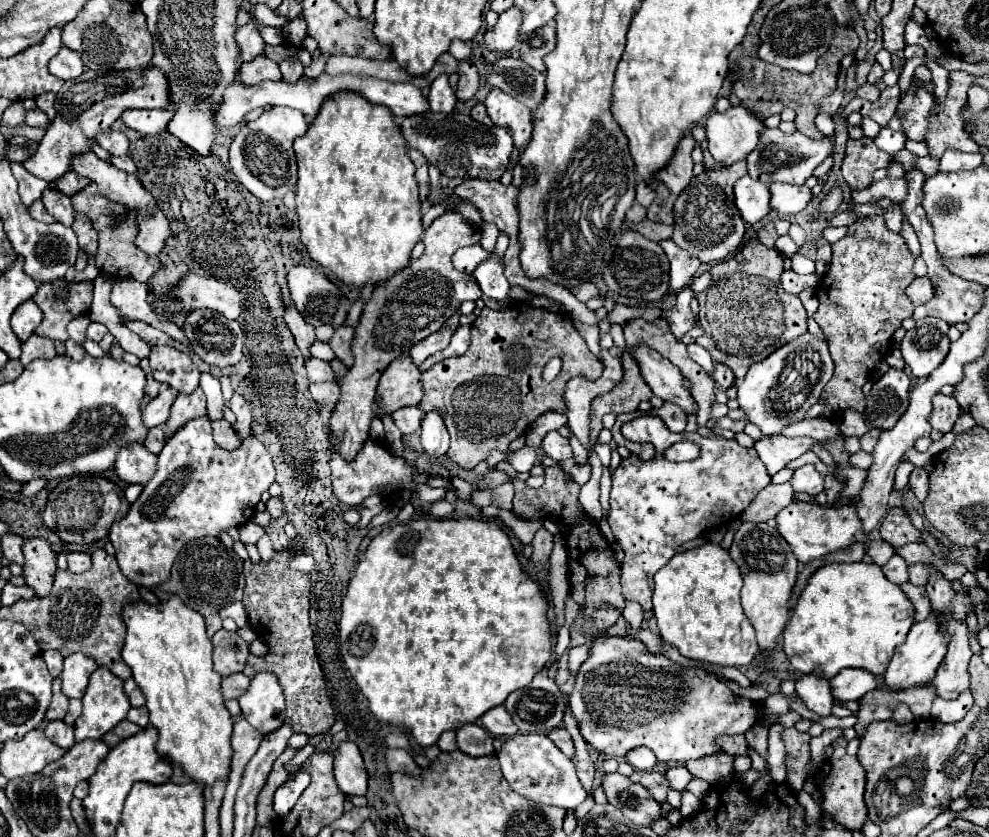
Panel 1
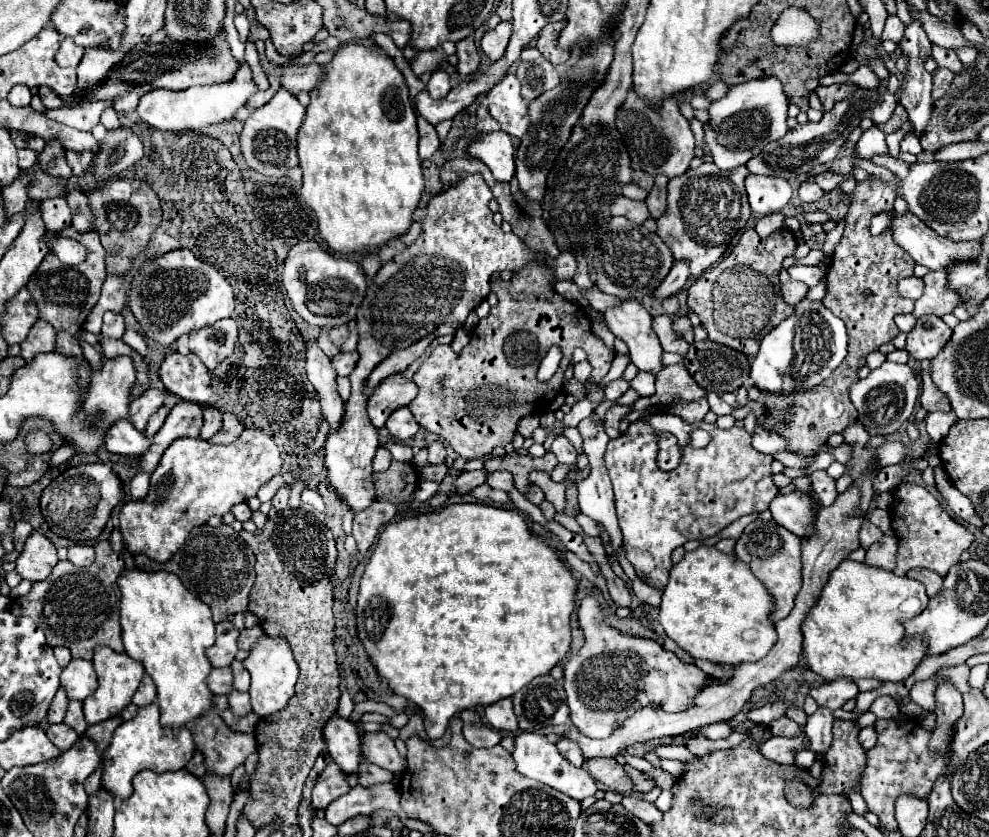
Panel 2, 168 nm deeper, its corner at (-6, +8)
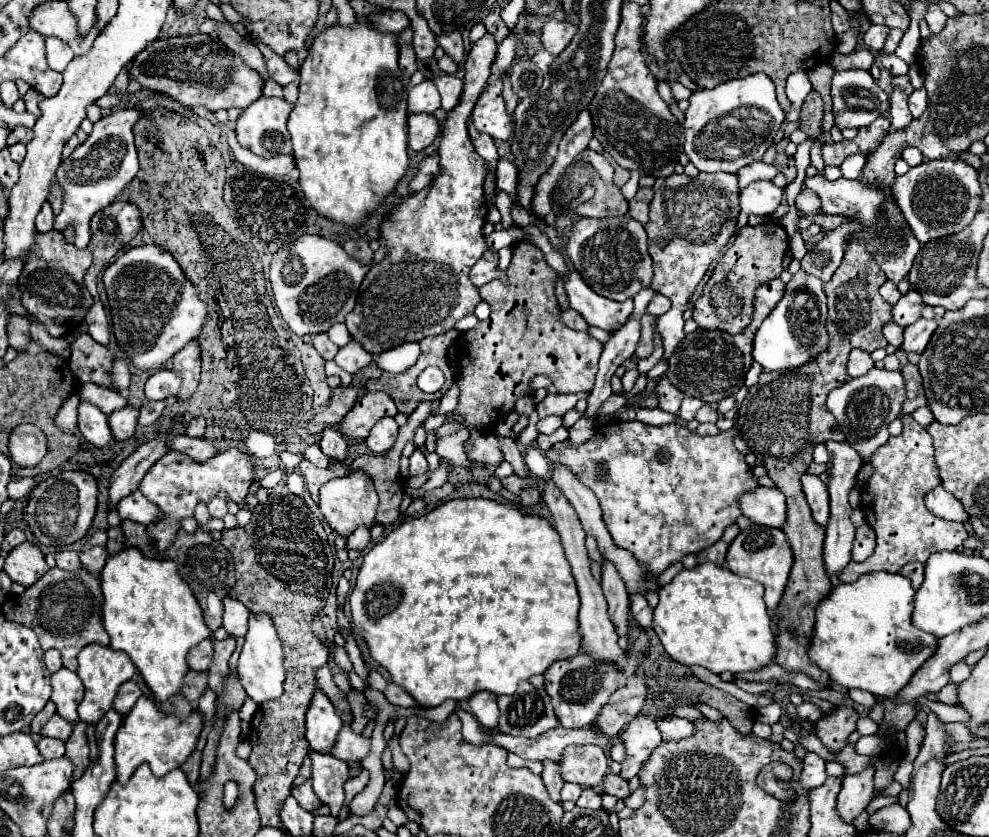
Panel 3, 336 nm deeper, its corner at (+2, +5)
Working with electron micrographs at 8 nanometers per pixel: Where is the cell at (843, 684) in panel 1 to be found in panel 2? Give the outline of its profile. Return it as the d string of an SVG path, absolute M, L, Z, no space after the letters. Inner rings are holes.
M836 679L832 683L826 683L826 685L810 691L810 695L818 703L818 707L828 707L830 711L836 711L838 707L844 705L844 701L854 699L858 693L860 693L858 687L848 679Z

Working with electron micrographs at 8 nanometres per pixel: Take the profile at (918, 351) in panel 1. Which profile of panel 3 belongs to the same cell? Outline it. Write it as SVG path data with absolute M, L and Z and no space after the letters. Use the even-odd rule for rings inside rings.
M920 318L918 322L914 322L912 326L904 328L904 340L902 340L902 346L900 350L904 350L906 354L908 352L916 352L916 354L922 354L924 348L928 346L934 330L936 330L936 320L926 320L926 318Z

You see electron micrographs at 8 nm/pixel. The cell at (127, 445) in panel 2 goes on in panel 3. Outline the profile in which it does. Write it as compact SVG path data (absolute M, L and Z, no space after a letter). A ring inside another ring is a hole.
M88 402L78 406L78 426L86 442L94 444L96 448L104 448L114 442L112 430L108 426L108 416Z

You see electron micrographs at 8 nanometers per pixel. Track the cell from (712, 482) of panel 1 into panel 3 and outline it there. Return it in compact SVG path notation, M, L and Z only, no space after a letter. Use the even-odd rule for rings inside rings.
M630 420L630 422L614 422L614 424L602 424L596 428L596 434L592 440L588 440L586 444L582 446L572 446L570 440L564 440L564 442L558 442L550 448L550 452L546 452L546 456L552 460L552 462L562 462L566 466L570 466L570 470L574 470L578 474L578 478L596 494L596 498L600 500L600 506L602 506L602 512L604 512L604 522L606 522L606 528L608 532L612 534L614 538L614 544L618 548L624 548L628 552L632 552L636 556L636 560L648 568L652 574L662 574L670 564L682 560L686 554L690 552L700 552L702 548L706 548L708 544L714 544L722 532L736 522L738 516L742 516L742 510L740 510L740 496L746 494L746 492L754 492L758 490L758 480L756 476L750 472L750 466L746 464L746 458L734 448L734 438L736 438L736 430L726 430L726 432L720 432L716 436L698 436L698 434L692 434L690 430L682 428L682 426L676 426L676 424L664 424L664 426L650 426L650 424L644 424L644 422L638 422L638 420ZM658 450L670 450L670 460L668 462L658 462L656 454Z

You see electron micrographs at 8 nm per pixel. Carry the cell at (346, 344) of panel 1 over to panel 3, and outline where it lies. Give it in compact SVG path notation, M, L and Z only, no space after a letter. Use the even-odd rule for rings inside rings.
M326 332L314 336L314 348L320 352L320 356L324 360L332 360L336 356L336 352L338 352L338 346L328 338Z

